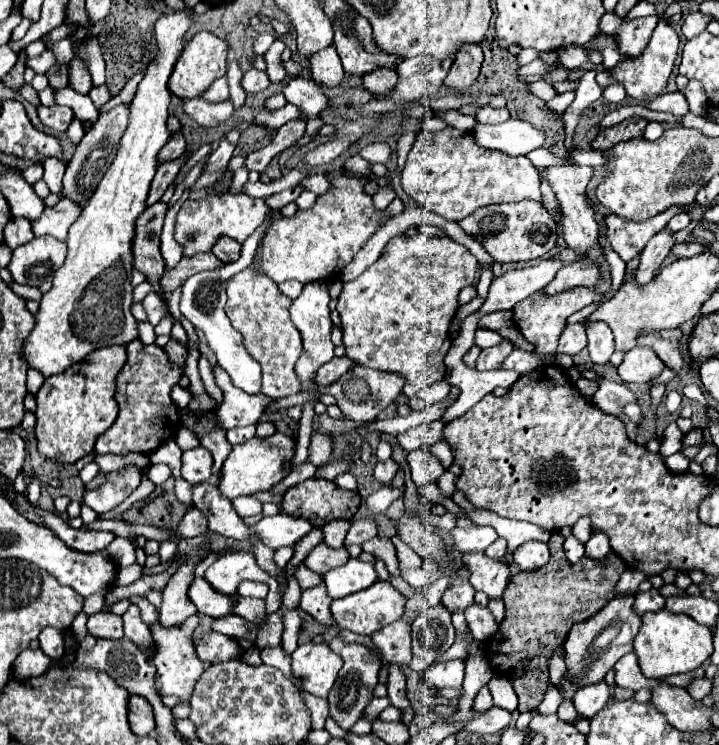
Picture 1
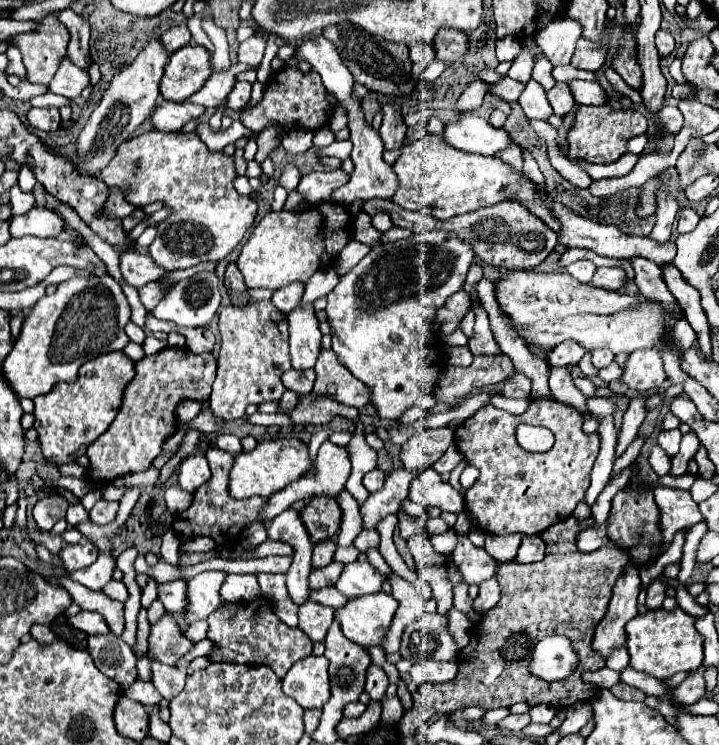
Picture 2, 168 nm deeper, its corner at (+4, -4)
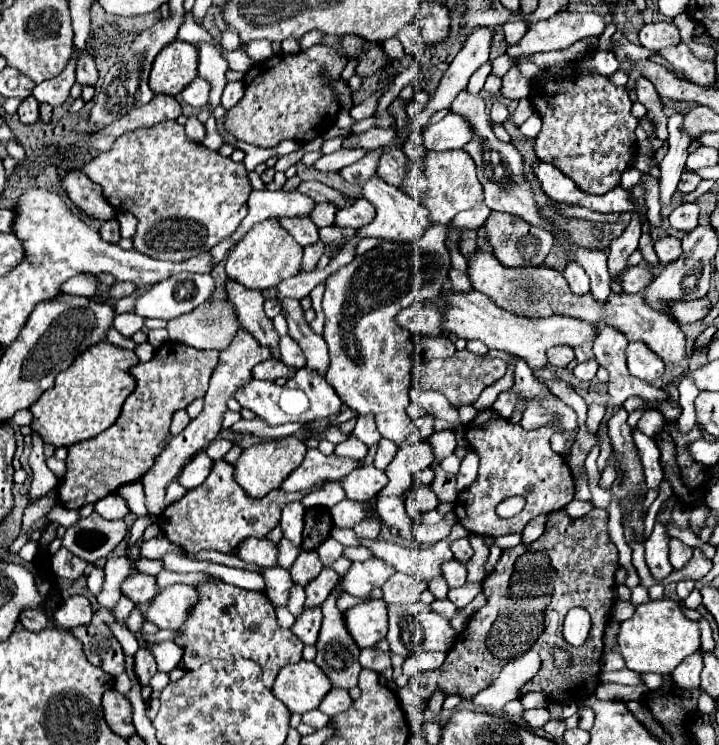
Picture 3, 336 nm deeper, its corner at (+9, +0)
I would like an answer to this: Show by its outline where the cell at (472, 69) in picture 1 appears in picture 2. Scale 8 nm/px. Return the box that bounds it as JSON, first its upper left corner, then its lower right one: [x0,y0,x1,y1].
[434,26,468,64]

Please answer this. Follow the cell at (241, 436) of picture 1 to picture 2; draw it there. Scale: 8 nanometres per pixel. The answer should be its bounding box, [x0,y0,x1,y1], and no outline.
[216,434,242,454]

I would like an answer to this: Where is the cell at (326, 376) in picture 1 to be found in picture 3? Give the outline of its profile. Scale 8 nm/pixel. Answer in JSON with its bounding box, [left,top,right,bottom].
[253,358,297,380]

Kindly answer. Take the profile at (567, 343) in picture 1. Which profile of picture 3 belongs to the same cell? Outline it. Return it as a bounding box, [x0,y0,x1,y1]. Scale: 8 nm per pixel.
[547,346,575,368]

